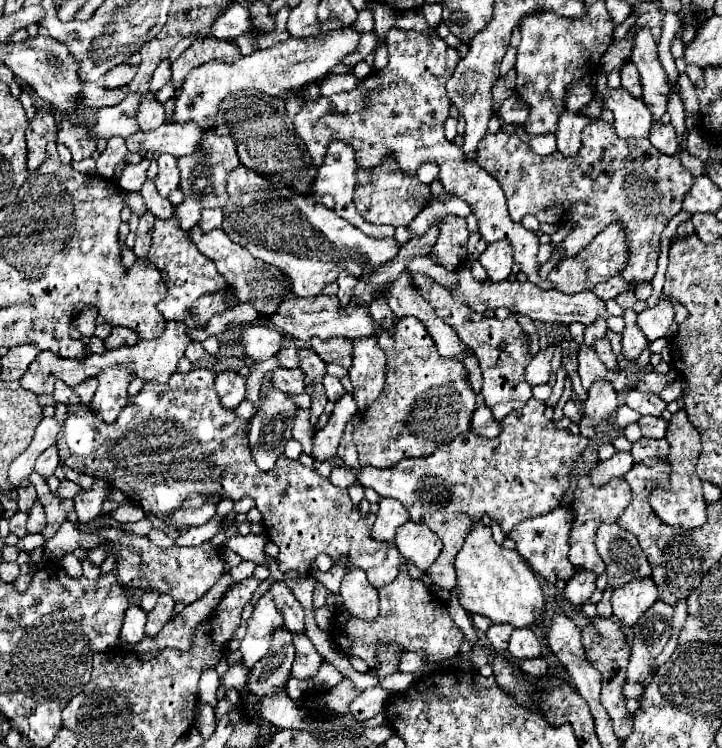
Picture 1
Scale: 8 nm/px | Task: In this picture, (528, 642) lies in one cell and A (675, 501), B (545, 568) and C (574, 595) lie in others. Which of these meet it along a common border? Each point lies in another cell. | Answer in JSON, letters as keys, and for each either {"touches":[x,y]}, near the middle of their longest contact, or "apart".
{"A":"apart","B":"apart","C":"apart"}

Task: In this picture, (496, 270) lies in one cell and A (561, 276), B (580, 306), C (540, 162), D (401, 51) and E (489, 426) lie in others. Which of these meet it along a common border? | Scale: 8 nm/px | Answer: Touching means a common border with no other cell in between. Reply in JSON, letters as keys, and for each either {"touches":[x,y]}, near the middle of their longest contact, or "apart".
{"A":"apart","B":{"touches":[497,281]},"C":"apart","D":{"touches":[508,243]},"E":"apart"}

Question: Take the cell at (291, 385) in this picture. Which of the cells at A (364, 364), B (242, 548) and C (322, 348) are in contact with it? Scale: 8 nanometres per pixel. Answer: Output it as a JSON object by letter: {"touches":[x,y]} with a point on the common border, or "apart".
{"A":"apart","B":"apart","C":"apart"}

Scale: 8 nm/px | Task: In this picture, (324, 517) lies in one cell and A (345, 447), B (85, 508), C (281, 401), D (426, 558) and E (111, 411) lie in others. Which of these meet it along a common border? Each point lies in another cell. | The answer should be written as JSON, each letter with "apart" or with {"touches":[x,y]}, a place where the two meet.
{"A":"apart","B":{"touches":[104,480]},"C":{"touches":[253,457]},"D":{"touches":[397,549]},"E":{"touches":[104,420]}}

